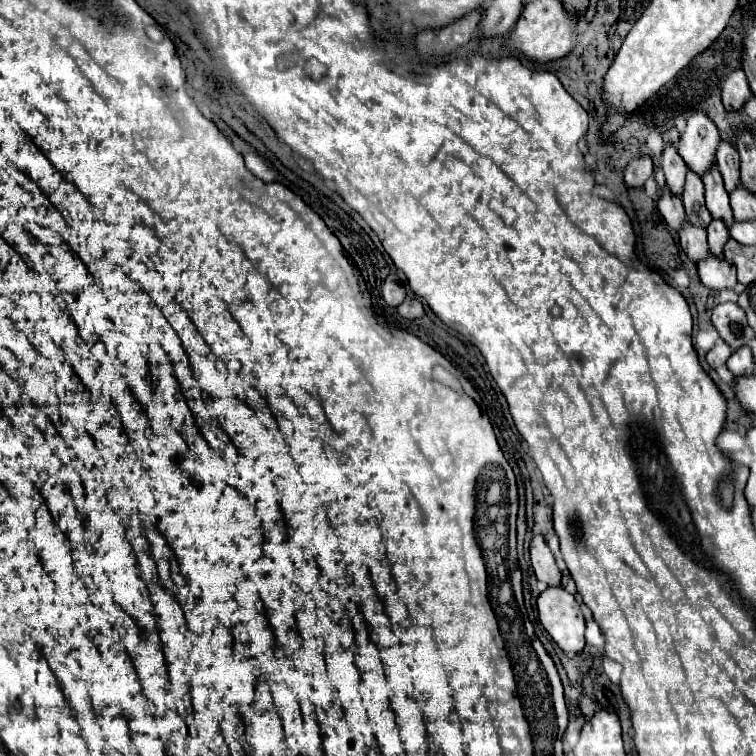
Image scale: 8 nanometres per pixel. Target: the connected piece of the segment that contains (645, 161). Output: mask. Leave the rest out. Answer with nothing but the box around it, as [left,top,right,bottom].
[624,157,654,189]

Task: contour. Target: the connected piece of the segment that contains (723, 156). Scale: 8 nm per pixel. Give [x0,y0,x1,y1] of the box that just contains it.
[718,141,740,193]

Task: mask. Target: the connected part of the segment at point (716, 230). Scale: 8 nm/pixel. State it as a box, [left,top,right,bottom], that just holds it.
[708,221,728,257]

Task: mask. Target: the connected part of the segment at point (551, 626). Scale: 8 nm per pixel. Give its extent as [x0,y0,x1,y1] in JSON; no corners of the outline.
[536,587,584,655]

